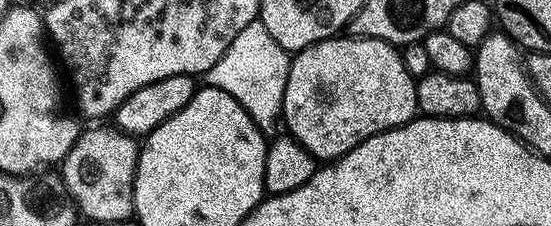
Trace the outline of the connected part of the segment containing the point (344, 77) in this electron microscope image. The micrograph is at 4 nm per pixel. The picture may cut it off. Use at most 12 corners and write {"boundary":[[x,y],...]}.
{"boundary":[[384,39],[295,52],[282,123],[318,161],[417,118]]}

